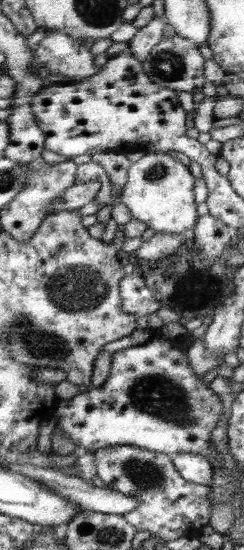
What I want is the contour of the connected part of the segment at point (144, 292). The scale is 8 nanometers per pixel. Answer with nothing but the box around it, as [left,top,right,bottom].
[119,274,161,317]

